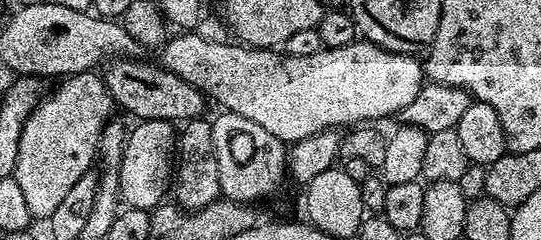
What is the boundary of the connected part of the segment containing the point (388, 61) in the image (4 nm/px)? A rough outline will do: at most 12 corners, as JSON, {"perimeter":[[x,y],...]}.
{"perimeter":[[197,31],[160,64],[286,143],[377,123],[423,65],[364,39],[291,57]]}

